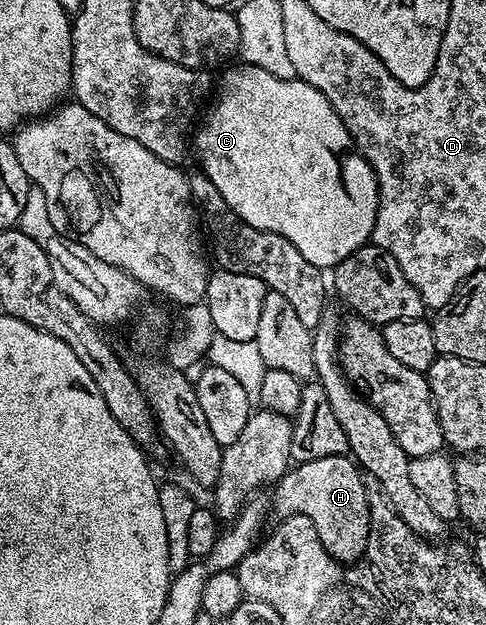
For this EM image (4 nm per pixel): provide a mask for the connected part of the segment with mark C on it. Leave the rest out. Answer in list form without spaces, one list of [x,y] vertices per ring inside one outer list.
[[[245,62],[237,63],[231,63],[225,69],[227,72],[216,80],[218,97],[215,98],[214,105],[211,106],[210,113],[207,114],[206,121],[198,132],[198,137],[196,137],[197,132],[193,137],[193,147],[194,144],[198,147],[198,160],[202,163],[199,164],[201,171],[205,172],[212,186],[220,190],[220,198],[224,198],[224,202],[228,202],[230,209],[248,226],[256,230],[268,230],[272,234],[280,234],[288,238],[288,242],[292,242],[292,246],[296,246],[296,250],[300,250],[300,254],[304,254],[304,258],[308,258],[312,266],[316,266],[319,270],[332,270],[337,264],[344,262],[344,258],[351,256],[358,248],[363,248],[370,240],[378,213],[378,179],[374,177],[372,166],[354,145],[354,140],[348,134],[340,114],[336,114],[332,102],[328,102],[328,98],[324,98],[324,94],[320,94],[316,86],[308,86],[308,82],[297,78],[292,80],[276,78],[276,74],[268,74],[268,70],[260,66],[252,66]]]

